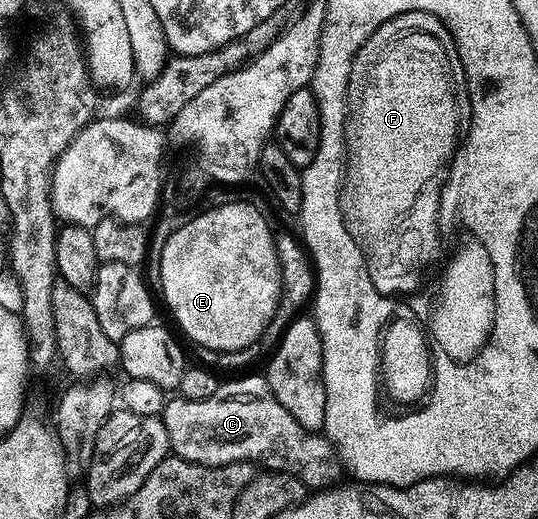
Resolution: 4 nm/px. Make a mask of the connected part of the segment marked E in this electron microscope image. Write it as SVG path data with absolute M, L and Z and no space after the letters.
M240 200L235 203L225 203L220 206L204 208L205 210L196 213L189 220L189 224L173 232L165 244L164 251L161 253L161 270L157 277L157 282L163 285L163 302L171 309L171 314L175 317L177 325L183 329L182 337L188 338L191 342L196 342L196 347L205 349L219 350L221 353L237 352L247 347L254 347L254 342L262 339L267 331L267 325L273 320L275 309L279 306L279 297L283 291L283 276L279 267L279 257L275 247L275 236L273 226L267 223L267 218L255 206L250 206L246 200Z

